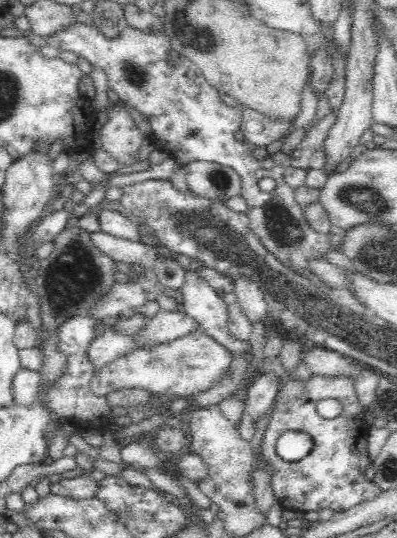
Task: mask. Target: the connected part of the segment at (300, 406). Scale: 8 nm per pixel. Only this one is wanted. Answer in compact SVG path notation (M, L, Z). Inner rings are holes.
M265 357L261 370L277 370L283 378L284 384L280 392L276 395L274 400L274 414L272 414L269 426L265 430L263 441L261 443L261 449L264 454L269 456L272 461L275 471L273 472L273 489L278 502L287 510L293 510L299 514L304 514L308 510L324 510L324 508L330 508L335 513L344 512L351 506L362 502L362 500L370 500L374 498L380 488L376 486L372 481L366 478L366 468L368 468L369 460L367 455L367 420L365 419L366 413L360 407L358 400L356 399L353 386L354 379L330 379L326 377L316 378L313 377L308 383L298 382L296 377L294 382L288 381L288 375L281 367L280 361L277 357ZM295 428L301 428L302 430L309 431L313 436L315 447L311 450L308 456L302 458L302 460L296 462L288 462L277 455L276 443L277 438L286 430L294 430Z

